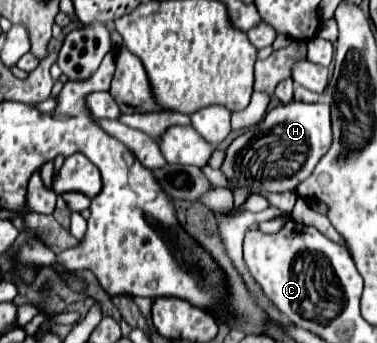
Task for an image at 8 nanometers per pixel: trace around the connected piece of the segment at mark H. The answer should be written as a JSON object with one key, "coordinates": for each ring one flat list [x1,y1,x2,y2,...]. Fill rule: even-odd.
{"coordinates":[[291,102,275,106,265,118,251,130,239,134,227,148,221,172,227,176,227,190,235,192,235,186,245,186,249,196,257,194,257,184,267,192,295,190,315,168,317,160,329,150,331,124,327,104,303,104]]}

